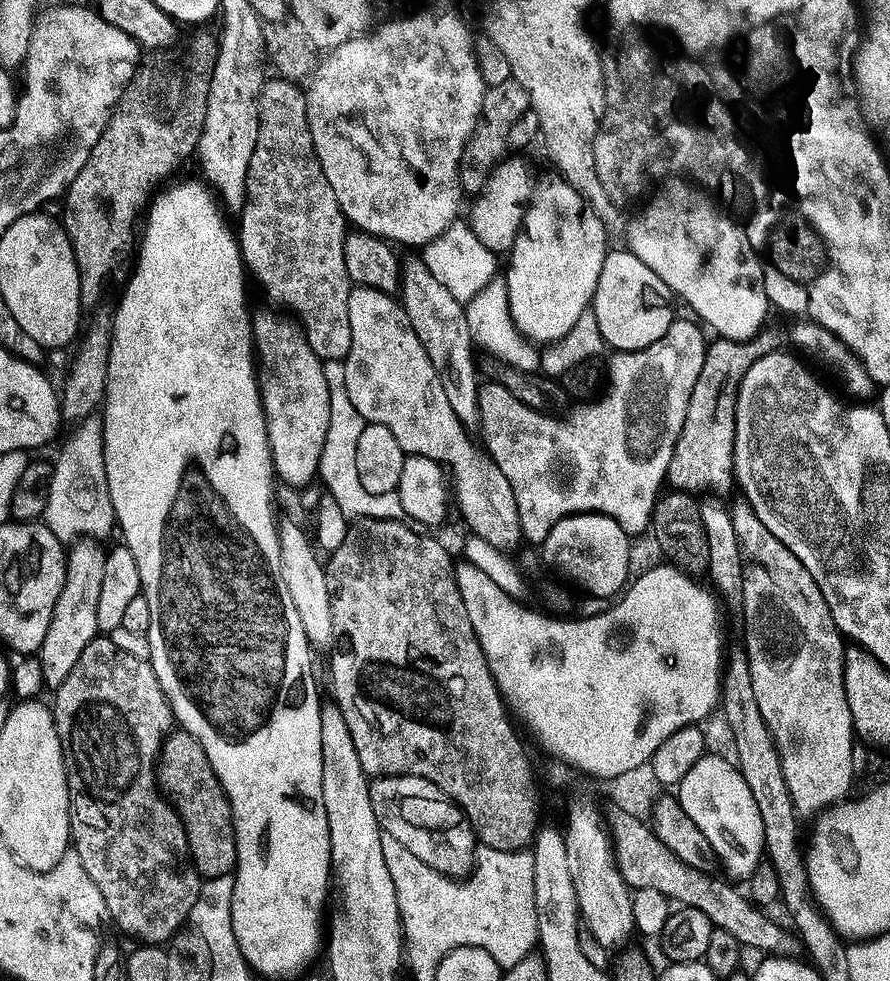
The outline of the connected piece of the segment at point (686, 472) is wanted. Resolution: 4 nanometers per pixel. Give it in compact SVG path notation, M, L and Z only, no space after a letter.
M764 330L750 341L730 341L717 339L709 343L706 362L702 366L702 374L698 378L698 386L694 386L694 394L690 398L690 410L686 410L686 426L682 426L682 434L678 438L678 446L674 450L674 458L670 462L667 483L677 492L697 494L705 488L708 494L716 498L725 498L732 492L734 481L734 442L736 441L736 393L740 381L764 356L771 352L781 351L780 344L786 340L780 332Z

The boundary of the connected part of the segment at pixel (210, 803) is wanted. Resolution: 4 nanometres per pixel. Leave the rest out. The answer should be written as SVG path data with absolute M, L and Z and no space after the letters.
M173 731L163 741L158 761L160 791L172 801L188 835L188 851L205 881L217 880L236 871L236 830L232 826L232 804L222 782L206 758L206 750L189 732Z

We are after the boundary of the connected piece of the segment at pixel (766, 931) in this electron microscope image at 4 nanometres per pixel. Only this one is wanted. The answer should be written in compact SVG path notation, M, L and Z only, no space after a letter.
M621 811L612 812L610 816L610 835L616 853L616 863L620 866L622 878L633 890L653 888L660 894L684 908L693 908L706 918L710 918L713 928L721 928L729 934L734 934L745 949L753 948L756 952L765 952L768 958L796 958L802 952L802 944L791 931L783 932L772 920L767 920L765 914L747 895L744 896L727 879L720 880L719 875L704 873L692 869L682 862L673 850L664 846L643 819L631 817Z

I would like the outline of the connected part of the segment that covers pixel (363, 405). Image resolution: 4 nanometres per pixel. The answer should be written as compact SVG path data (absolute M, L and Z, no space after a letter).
M353 287L350 294L350 330L352 349L344 364L346 387L355 409L362 414L362 418L367 420L368 424L386 426L386 430L390 430L390 434L398 438L408 456L425 456L447 466L450 469L451 479L452 476L456 479L454 496L455 499L456 496L460 499L460 512L464 515L465 522L472 527L471 535L490 542L499 552L512 554L512 551L526 540L524 528L520 525L520 505L513 481L505 478L502 470L497 464L491 463L478 444L476 449L469 430L464 428L463 422L450 406L450 401L443 390L442 378L434 368L434 363L430 362L426 347L422 346L422 342L415 334L404 305L395 295L379 292L373 288Z

